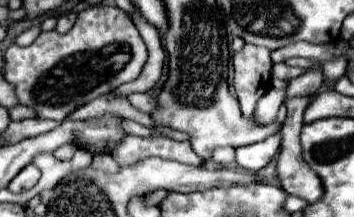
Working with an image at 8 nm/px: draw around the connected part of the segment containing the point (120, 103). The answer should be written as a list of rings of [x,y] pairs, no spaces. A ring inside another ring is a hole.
[[[109,91],[107,95],[103,95],[101,99],[95,99],[93,103],[87,103],[83,107],[77,107],[69,119],[73,121],[83,121],[83,119],[95,119],[95,117],[101,117],[101,115],[119,115],[119,117],[127,117],[131,121],[137,121],[145,127],[153,127],[153,121],[147,113],[141,113],[137,111],[129,101],[127,97],[111,97],[113,91]]]

